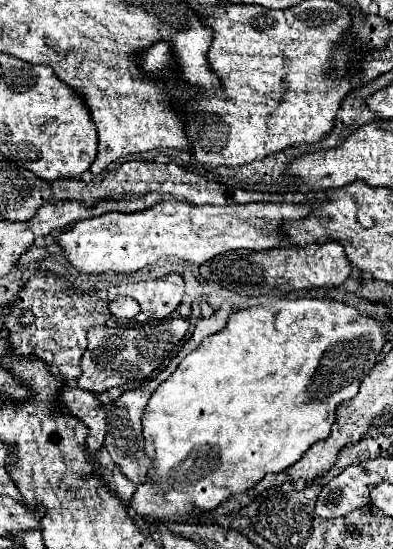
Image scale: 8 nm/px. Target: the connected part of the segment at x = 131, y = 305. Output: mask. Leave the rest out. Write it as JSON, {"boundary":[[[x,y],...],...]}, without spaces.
{"boundary":[[[119,296],[109,304],[109,310],[111,310],[111,314],[115,314],[119,318],[131,320],[131,318],[135,318],[139,314],[139,302],[129,298],[129,296]]]}

